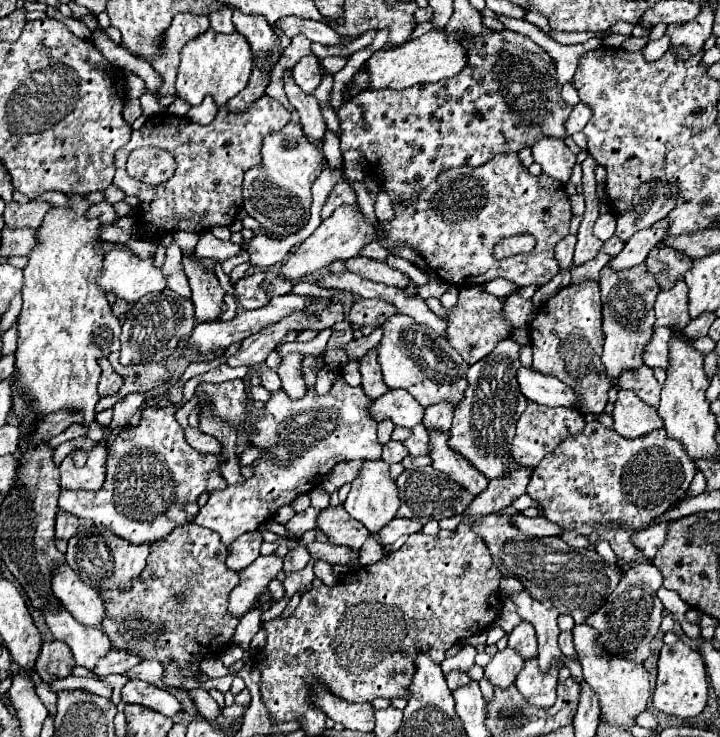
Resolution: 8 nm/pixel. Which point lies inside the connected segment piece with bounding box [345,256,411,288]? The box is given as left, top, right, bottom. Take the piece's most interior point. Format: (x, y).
(377, 271)

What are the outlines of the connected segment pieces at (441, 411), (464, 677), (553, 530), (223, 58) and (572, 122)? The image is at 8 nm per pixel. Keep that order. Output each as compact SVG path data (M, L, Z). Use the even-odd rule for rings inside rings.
M447 402L429 406L429 408L425 410L423 426L425 426L425 428L429 428L429 430L437 428L437 430L443 430L443 432L447 432L447 430L451 428L453 410L455 410L455 408L451 408L451 404L447 404Z
M451 672L446 675L446 682L451 691L462 687L463 683L468 684L470 682L470 678L467 674L462 674L459 672Z
M515 514L513 516L513 524L521 530L527 532L531 536L563 536L563 528L559 524L549 522L545 516L537 516L537 518L525 518L523 514Z
M209 30L187 42L181 50L181 64L177 68L177 84L175 84L177 96L195 106L209 94L215 98L217 106L225 106L227 100L231 100L245 88L251 70L253 70L253 52L243 34L239 32L217 34Z
M579 102L579 104L573 108L573 112L571 112L571 116L567 118L567 122L565 122L567 136L573 136L575 132L581 132L581 130L585 128L585 124L589 122L589 118L591 118L591 108L585 106L583 102Z

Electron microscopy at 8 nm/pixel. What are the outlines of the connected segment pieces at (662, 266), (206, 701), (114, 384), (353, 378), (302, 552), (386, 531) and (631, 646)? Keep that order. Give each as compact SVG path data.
M655 248L647 260L645 260L647 270L655 276L659 288L671 288L691 266L691 258L683 256L677 250L671 248Z
M197 688L197 690L189 690L189 698L195 704L195 708L199 710L199 714L203 714L205 718L215 718L219 714L219 706L217 702L209 696L207 690Z
M101 358L99 360L99 366L101 366L101 380L99 380L99 396L111 396L111 394L117 394L117 390L121 388L123 384L123 378L111 368L109 360L107 358Z
M347 362L343 366L343 378L349 386L361 386L361 372L359 372L359 364L357 362Z
M298 545L283 558L284 572L297 572L305 568L311 560L309 551L302 545Z
M393 518L379 534L375 534L373 538L381 544L393 544L399 536L403 534L415 534L423 528L421 522L415 522L415 520L407 520L407 518Z
M641 562L639 568L629 568L601 610L587 618L587 624L601 632L599 640L607 650L635 662L645 662L651 656L649 646L663 620L663 604L655 594L661 588L661 580L659 568L655 568L651 562Z

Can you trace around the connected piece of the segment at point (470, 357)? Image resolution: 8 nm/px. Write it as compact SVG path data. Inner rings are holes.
M483 286L461 288L459 300L457 300L457 304L453 308L443 308L439 298L427 298L425 302L431 308L431 312L435 312L441 320L447 322L447 340L449 340L449 344L469 364L475 364L481 358L485 358L497 346L497 342L505 340L513 332L513 326L503 316L503 302L505 300L485 292Z

